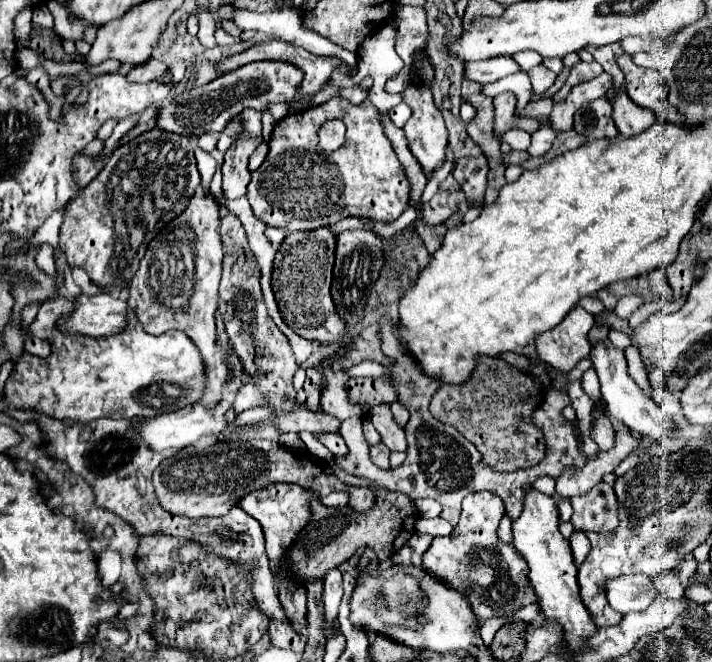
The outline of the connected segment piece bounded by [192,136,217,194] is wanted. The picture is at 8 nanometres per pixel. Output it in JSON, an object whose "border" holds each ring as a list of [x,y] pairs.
{"border":[[[192,136],[192,143],[195,146],[194,155],[197,161],[197,168],[202,179],[201,183],[205,194],[209,194],[210,182],[212,180],[213,174],[215,173],[217,162],[209,153],[206,153],[199,148],[198,139],[198,136]]]}

